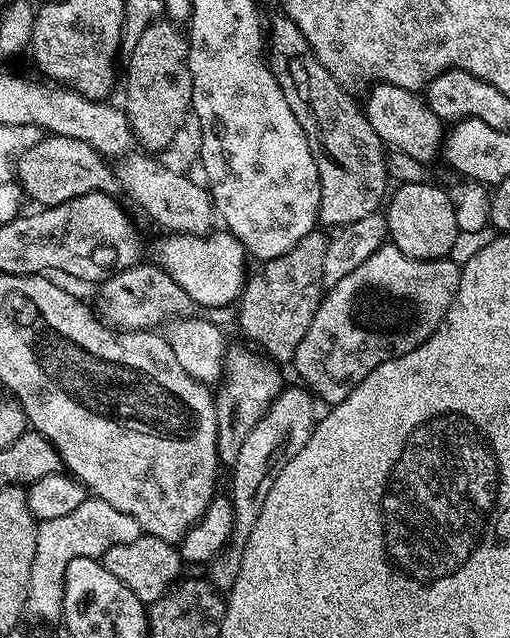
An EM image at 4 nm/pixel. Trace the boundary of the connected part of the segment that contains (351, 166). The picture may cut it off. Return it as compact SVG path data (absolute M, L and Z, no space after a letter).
M276 16L271 28L269 24L269 39L265 48L269 53L273 78L277 78L289 106L293 106L293 114L297 114L297 122L301 122L301 130L305 130L313 162L317 162L318 223L327 230L346 228L380 211L388 195L385 145L377 130L369 126L366 111L355 105L354 98L343 89L346 87L329 74L329 70L325 70L322 62L315 57L305 34L301 34L287 16Z

